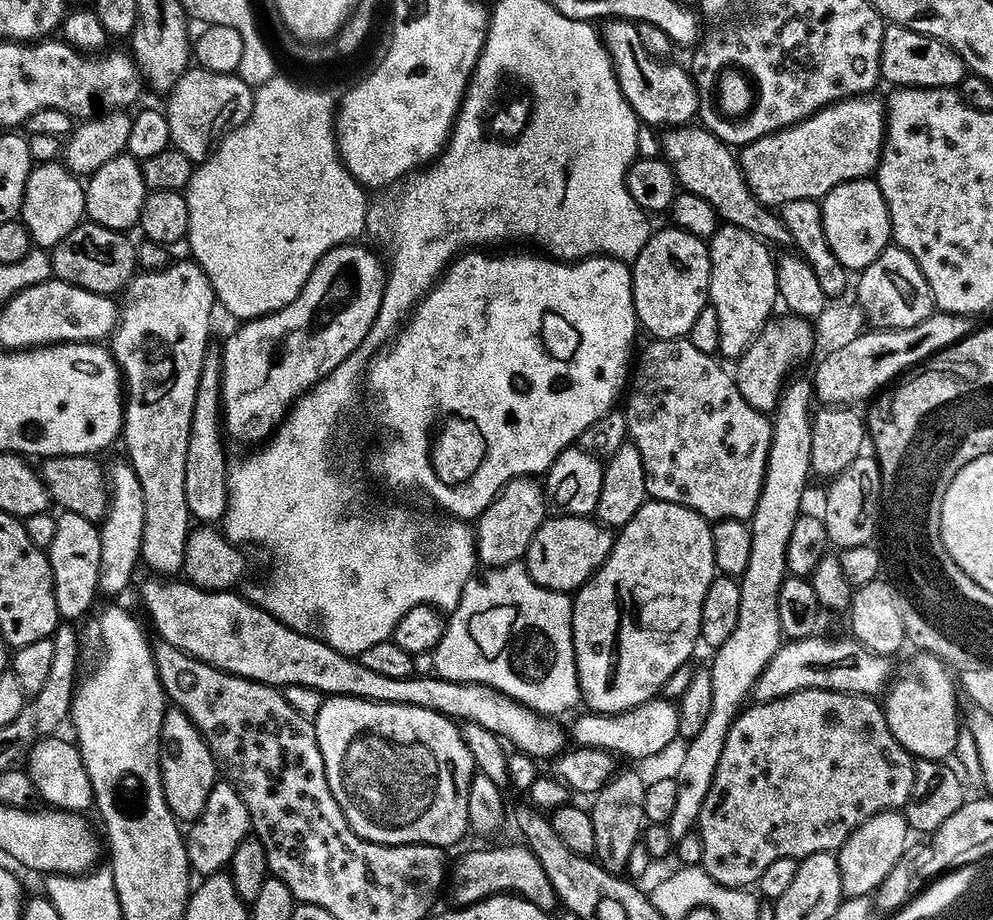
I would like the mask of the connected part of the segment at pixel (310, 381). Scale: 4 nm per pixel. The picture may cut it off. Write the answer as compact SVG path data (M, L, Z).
M359 243L344 244L335 248L310 274L310 282L302 294L290 306L280 312L263 316L261 320L245 323L223 345L224 379L222 424L227 439L240 444L263 445L272 439L277 428L283 424L292 405L317 384L320 384L342 362L363 349L366 338L382 310L382 298L388 285L386 264L368 248L359 248Z

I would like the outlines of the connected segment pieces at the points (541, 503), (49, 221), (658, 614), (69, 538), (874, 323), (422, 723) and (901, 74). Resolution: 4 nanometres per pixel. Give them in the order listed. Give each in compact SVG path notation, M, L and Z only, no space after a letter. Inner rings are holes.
M535 479L512 480L500 496L480 515L475 525L476 555L485 569L505 568L525 559L544 521L549 519L550 505L543 487Z
M63 163L33 167L26 182L22 222L28 227L33 245L40 250L55 250L88 215L85 185Z
M661 500L649 502L634 514L634 518L629 524L619 529L618 536L624 541L613 543L612 553L605 564L600 567L600 571L592 577L591 581L584 585L579 592L575 593L572 605L572 625L574 634L578 638L578 682L580 683L580 695L585 705L589 704L593 713L601 716L617 716L623 712L634 710L646 702L657 699L663 693L666 682L670 682L670 677L680 668L689 663L688 659L696 652L696 643L701 643L702 637L702 606L706 606L706 594L710 594L710 586L717 578L716 559L714 558L714 538L712 537L713 525L709 521L703 520L694 510L686 506L677 504L667 504ZM608 635L616 636L616 669L612 672L612 685L608 692L604 692L604 643L608 640Z
M64 512L58 519L58 534L50 549L50 559L54 574L54 594L61 621L77 622L76 620L80 619L83 621L97 607L96 596L98 597L100 592L102 570L100 528L93 521L82 518L82 514Z
M890 246L865 272L859 273L860 285L854 293L867 323L876 330L899 330L918 326L934 314L936 299L932 296L930 276L918 261L897 246Z
M333 696L321 703L320 710L314 717L314 723L330 790L334 794L338 806L344 812L348 824L363 840L369 840L375 844L425 844L426 846L451 850L464 835L469 835L468 792L472 788L473 779L478 771L475 760L471 756L466 742L463 741L463 734L457 721L447 720L442 714L431 712L425 708L415 708L405 704L379 704L349 696Z
M895 26L884 29L882 54L880 55L880 75L889 80L897 89L959 89L964 81L966 69L964 59L950 46L938 42L929 36L918 34Z

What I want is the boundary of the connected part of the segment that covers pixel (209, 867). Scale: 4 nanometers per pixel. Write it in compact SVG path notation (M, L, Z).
M226 782L217 783L206 802L206 810L187 829L188 862L193 873L201 872L207 878L223 873L231 865L234 854L238 854L238 846L249 839L252 832L250 810L246 810L246 802L238 798L238 794Z

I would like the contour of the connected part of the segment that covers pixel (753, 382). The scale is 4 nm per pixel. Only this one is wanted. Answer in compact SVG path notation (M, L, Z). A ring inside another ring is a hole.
M784 314L781 320L779 318L769 320L766 327L761 330L759 338L735 365L736 385L742 398L746 398L746 402L750 402L754 410L765 414L775 413L785 387L793 375L791 372L803 360L810 359L816 351L816 329L809 321L791 314Z

